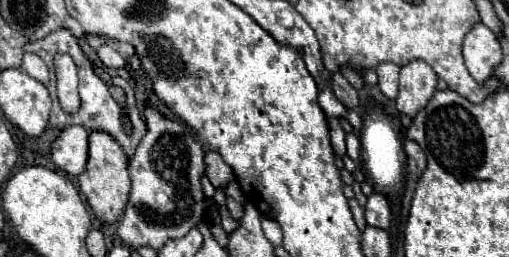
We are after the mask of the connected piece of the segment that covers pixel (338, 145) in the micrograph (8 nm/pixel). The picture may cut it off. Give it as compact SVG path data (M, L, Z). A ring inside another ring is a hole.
M328 118L328 128L330 128L330 142L332 142L334 152L336 152L340 158L346 156L346 146L344 146L344 136L346 136L346 132L342 130L342 126L338 124L336 118Z

